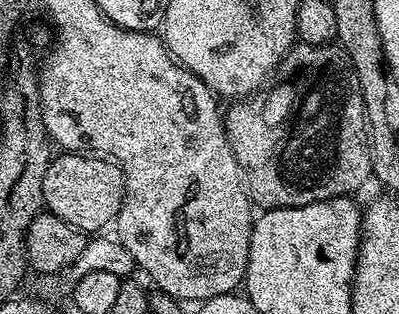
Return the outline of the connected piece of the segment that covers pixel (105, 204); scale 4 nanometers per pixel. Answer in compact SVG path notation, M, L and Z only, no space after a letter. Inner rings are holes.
M64 151L54 155L45 170L42 196L49 212L85 234L95 234L118 217L126 196L124 174L110 159Z

